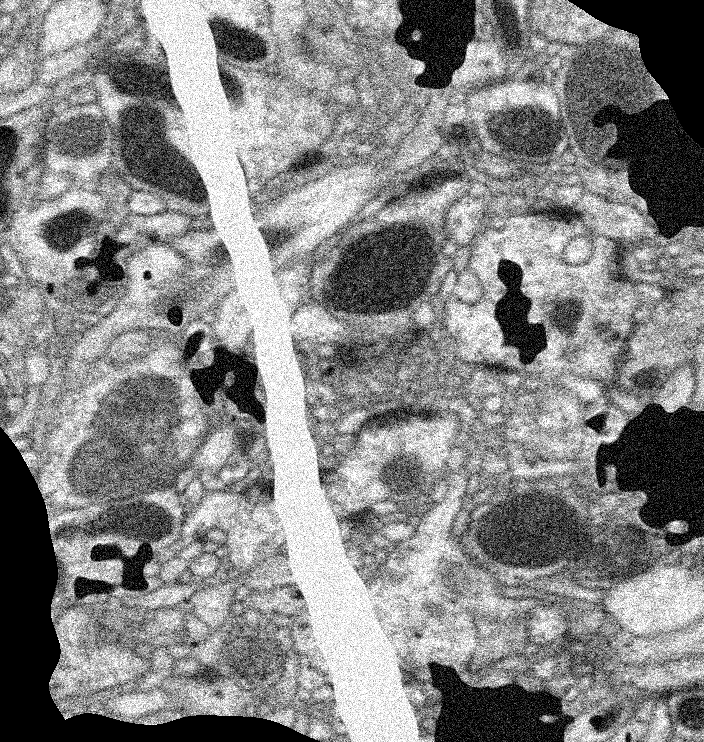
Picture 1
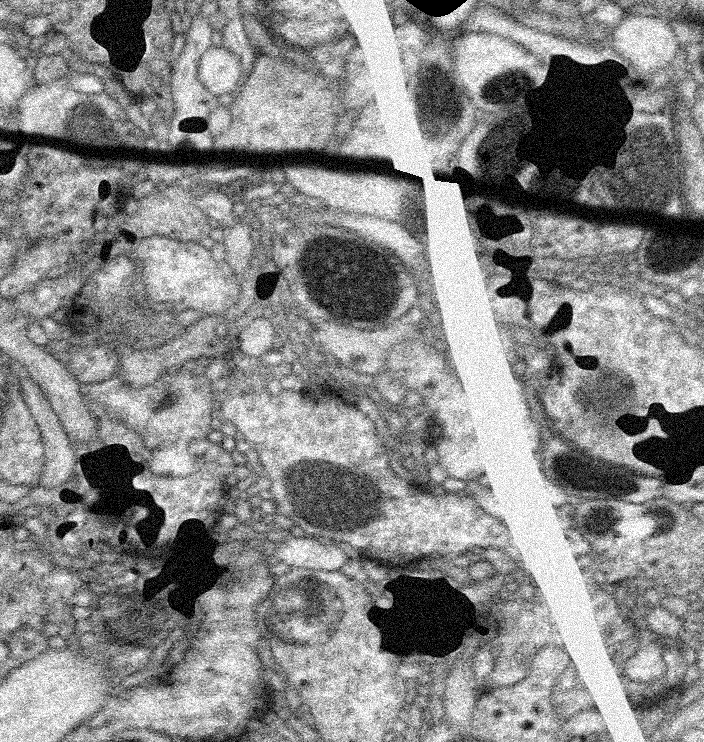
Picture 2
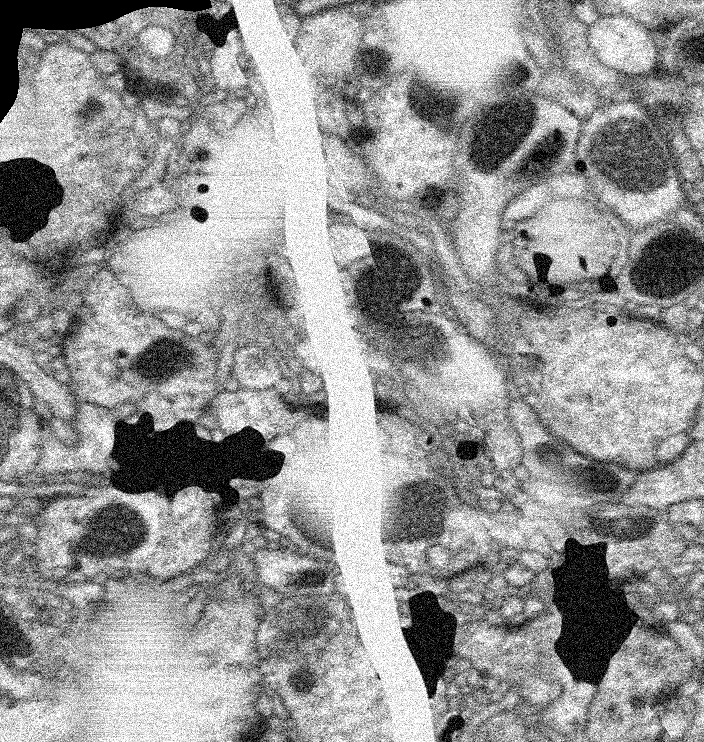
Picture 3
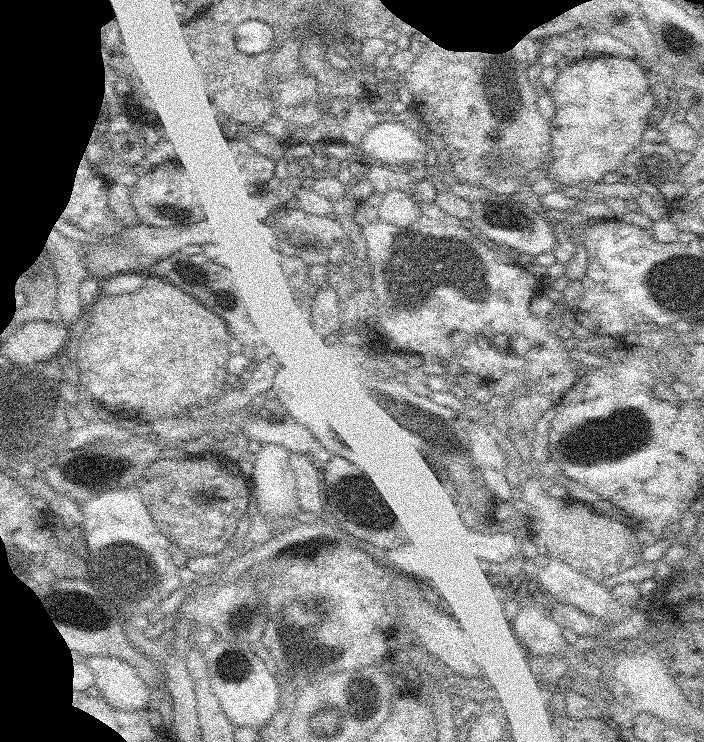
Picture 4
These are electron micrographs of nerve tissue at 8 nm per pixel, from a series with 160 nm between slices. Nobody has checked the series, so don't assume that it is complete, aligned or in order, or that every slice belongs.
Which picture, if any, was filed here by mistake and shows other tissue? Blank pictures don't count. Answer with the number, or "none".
none

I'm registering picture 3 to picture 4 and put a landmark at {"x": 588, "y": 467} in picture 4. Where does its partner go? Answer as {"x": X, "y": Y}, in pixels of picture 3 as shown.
{"x": 178, "y": 338}

